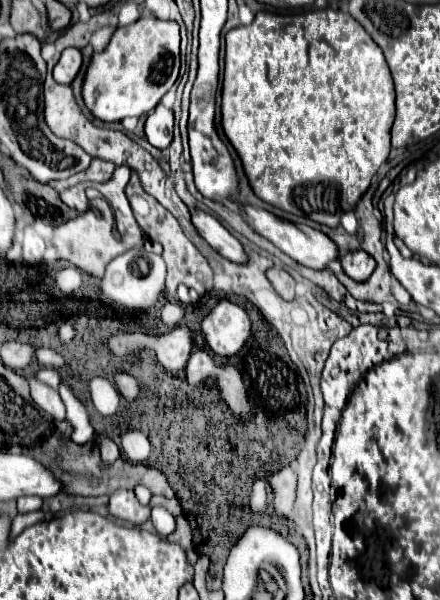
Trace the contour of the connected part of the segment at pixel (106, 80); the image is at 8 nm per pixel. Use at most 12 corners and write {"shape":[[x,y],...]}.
{"shape":[[140,17],[82,83],[104,123],[150,113],[178,79],[180,27]]}

